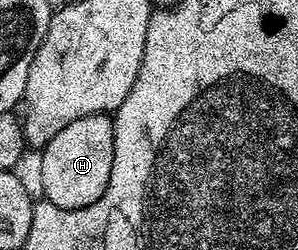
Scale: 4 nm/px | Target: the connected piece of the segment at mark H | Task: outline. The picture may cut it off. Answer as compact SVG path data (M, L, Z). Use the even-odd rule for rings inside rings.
M110 114L90 115L65 125L57 137L42 148L39 159L39 183L43 186L42 198L66 211L85 209L105 193L113 173L115 148L115 121Z

